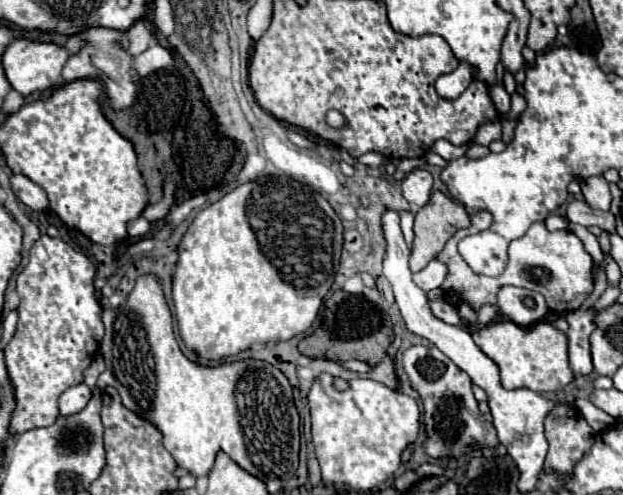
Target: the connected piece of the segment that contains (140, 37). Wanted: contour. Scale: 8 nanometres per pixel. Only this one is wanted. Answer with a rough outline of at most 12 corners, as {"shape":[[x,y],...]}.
{"shape":[[138,20],[126,34],[130,56],[150,46],[152,32]]}

